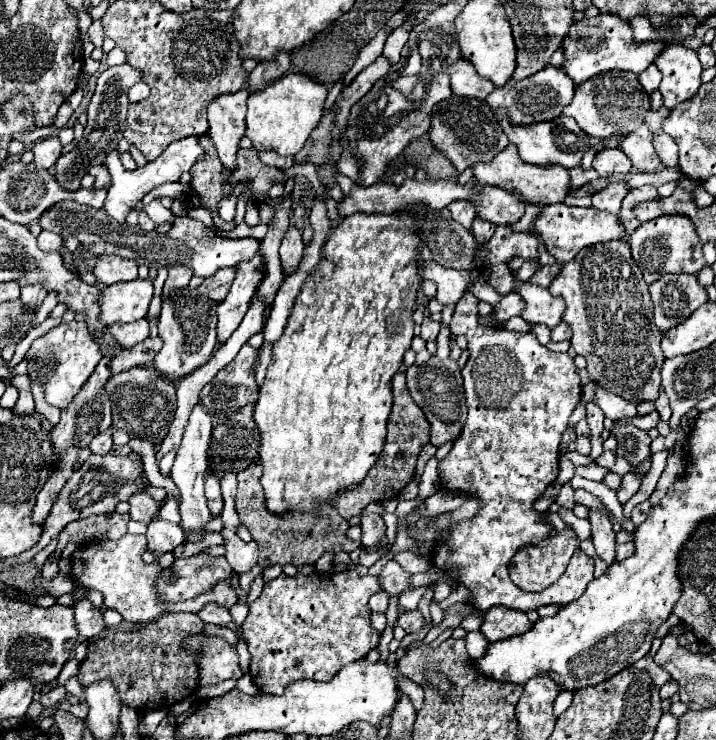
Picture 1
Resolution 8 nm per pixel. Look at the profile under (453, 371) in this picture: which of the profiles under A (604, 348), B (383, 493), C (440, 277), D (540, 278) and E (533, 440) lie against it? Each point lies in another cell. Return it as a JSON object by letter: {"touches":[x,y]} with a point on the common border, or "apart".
{"A":"apart","B":{"touches":[417,405]},"C":"apart","D":"apart","E":{"touches":[465,403]}}

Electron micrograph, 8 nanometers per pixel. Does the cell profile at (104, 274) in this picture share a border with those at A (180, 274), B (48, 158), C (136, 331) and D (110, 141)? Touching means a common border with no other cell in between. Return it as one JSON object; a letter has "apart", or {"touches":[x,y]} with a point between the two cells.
{"A":"apart","B":"apart","C":"apart","D":"apart"}

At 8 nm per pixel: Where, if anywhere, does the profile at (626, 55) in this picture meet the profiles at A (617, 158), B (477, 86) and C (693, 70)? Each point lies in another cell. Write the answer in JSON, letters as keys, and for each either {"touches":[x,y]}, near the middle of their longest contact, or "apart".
{"A":"apart","B":"apart","C":{"touches":[660,53]}}

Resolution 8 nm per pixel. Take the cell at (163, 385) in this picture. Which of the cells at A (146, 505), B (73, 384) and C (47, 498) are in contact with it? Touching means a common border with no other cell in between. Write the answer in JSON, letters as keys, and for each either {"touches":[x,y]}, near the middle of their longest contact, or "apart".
{"A":"apart","B":"apart","C":{"touches":[109,399]}}

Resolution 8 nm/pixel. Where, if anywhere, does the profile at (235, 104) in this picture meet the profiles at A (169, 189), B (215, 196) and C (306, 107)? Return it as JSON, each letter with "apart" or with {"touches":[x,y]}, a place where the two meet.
{"A":"apart","B":{"touches":[217,154]},"C":{"touches":[245,114]}}

